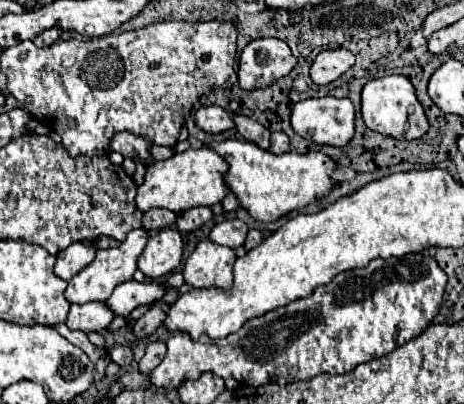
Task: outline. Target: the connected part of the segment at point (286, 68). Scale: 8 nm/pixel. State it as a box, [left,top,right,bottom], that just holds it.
[239,39,297,91]

